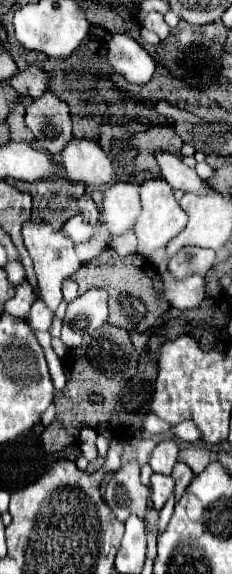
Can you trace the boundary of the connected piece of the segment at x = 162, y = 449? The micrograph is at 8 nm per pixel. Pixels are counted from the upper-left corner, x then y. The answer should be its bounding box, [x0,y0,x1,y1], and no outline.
[149,440,177,474]

